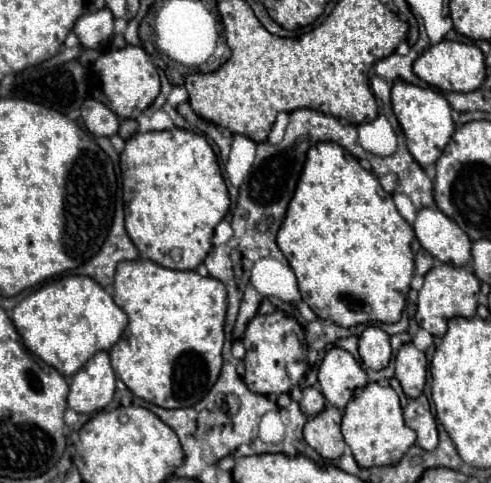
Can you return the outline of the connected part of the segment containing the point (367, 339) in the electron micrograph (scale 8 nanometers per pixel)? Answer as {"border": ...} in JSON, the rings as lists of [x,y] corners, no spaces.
{"border":[[[369,326],[359,336],[359,354],[367,368],[381,370],[391,360],[391,346],[389,346],[389,334],[383,332],[377,326]]]}

